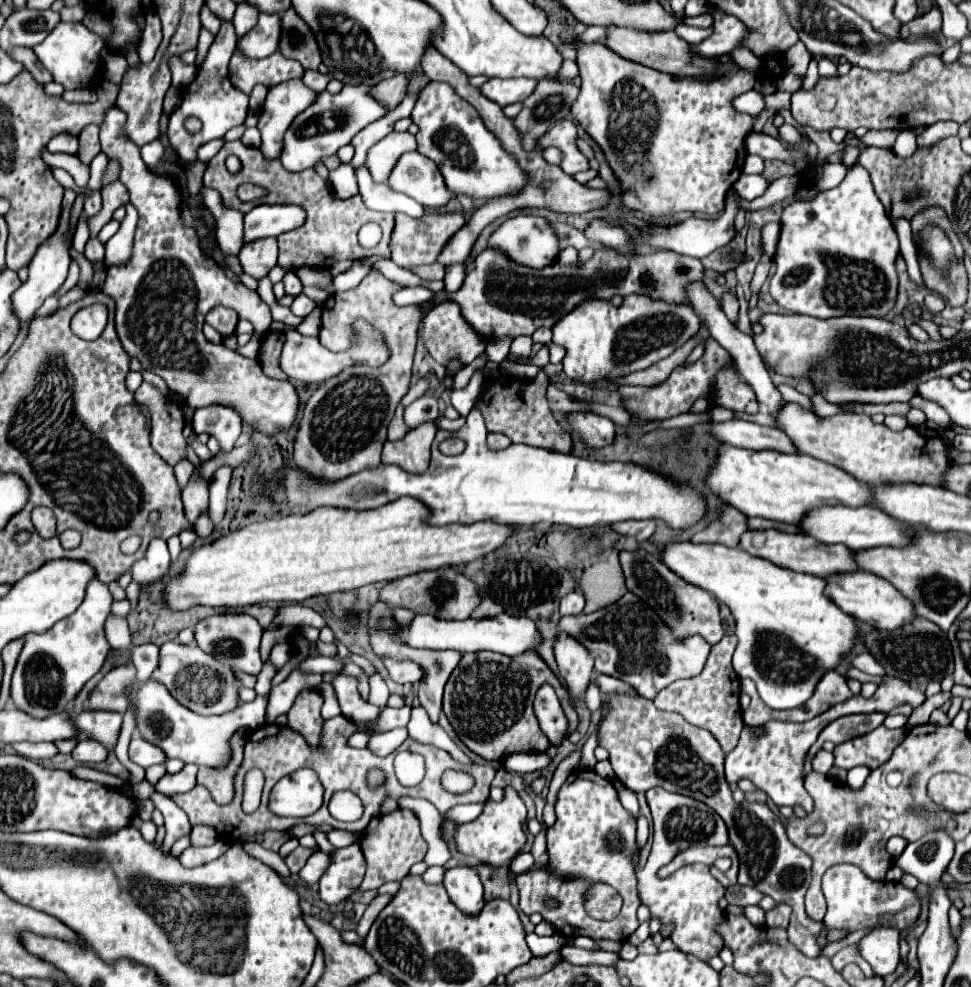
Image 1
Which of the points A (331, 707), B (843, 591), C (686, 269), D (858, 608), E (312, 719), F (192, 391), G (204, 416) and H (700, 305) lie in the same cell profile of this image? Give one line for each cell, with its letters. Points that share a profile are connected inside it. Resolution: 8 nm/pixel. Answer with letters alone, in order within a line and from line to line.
A
B D
C
E
F
G
H

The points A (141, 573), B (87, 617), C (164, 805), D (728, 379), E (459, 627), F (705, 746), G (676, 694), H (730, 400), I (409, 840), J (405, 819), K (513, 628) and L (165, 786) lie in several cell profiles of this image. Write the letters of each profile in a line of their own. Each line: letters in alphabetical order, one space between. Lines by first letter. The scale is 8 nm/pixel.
A
B
C
D H
E K
F
G
I J
L

